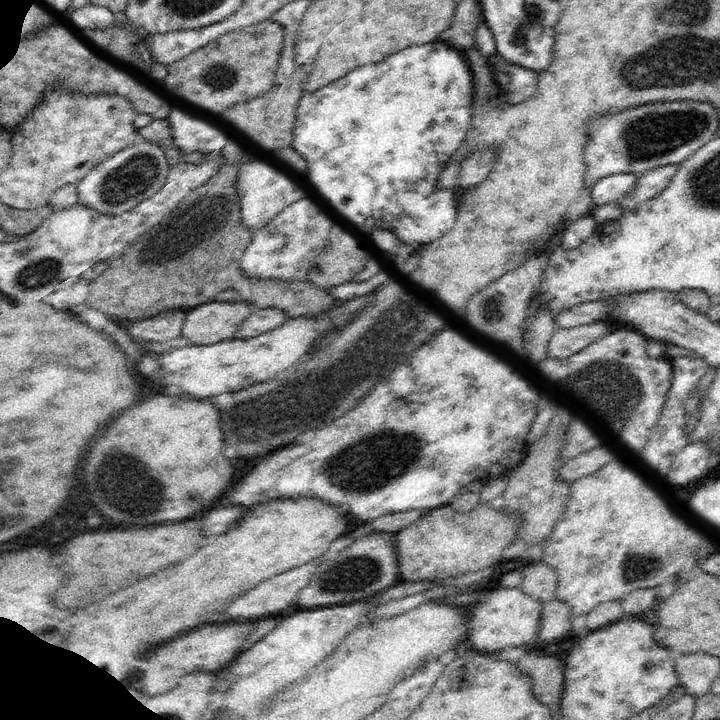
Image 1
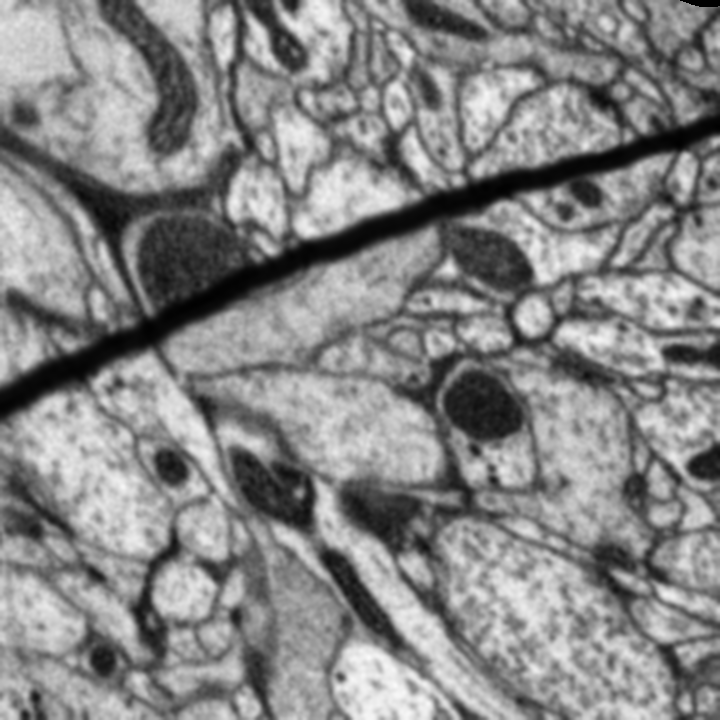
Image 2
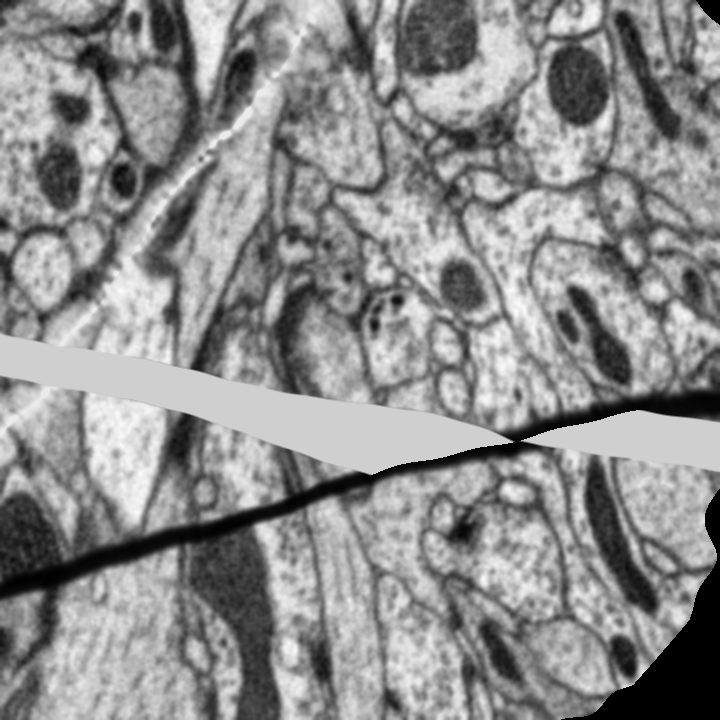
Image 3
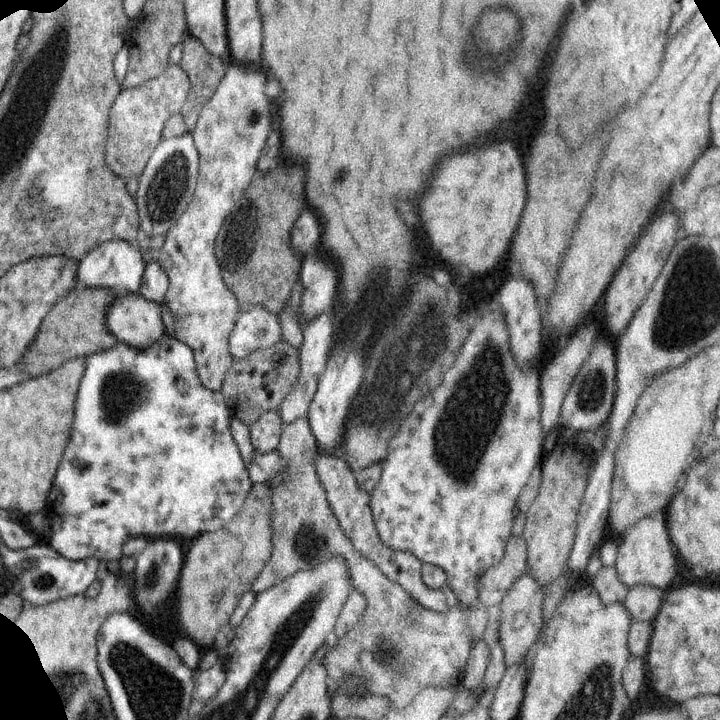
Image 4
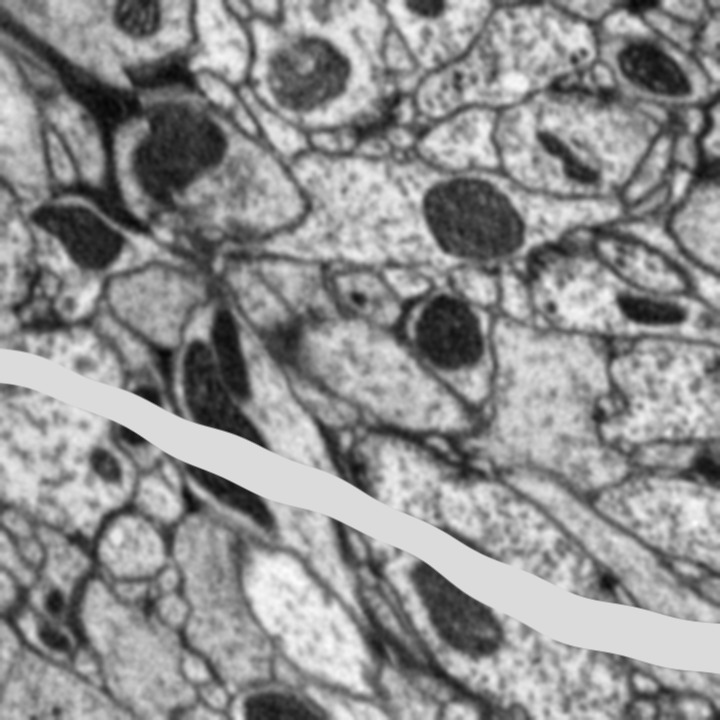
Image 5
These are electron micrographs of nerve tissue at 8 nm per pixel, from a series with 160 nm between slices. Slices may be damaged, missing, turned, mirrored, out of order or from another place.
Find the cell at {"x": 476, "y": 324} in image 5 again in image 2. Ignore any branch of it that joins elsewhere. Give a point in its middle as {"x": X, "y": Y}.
{"x": 486, "y": 423}

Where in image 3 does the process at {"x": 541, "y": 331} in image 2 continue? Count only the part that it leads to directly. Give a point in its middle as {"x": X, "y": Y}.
{"x": 455, "y": 390}

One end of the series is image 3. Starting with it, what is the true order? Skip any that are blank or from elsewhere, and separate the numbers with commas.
3, 5, 2, 1, 4

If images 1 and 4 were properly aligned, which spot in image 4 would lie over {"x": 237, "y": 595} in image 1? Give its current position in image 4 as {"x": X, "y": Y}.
{"x": 605, "y": 260}

